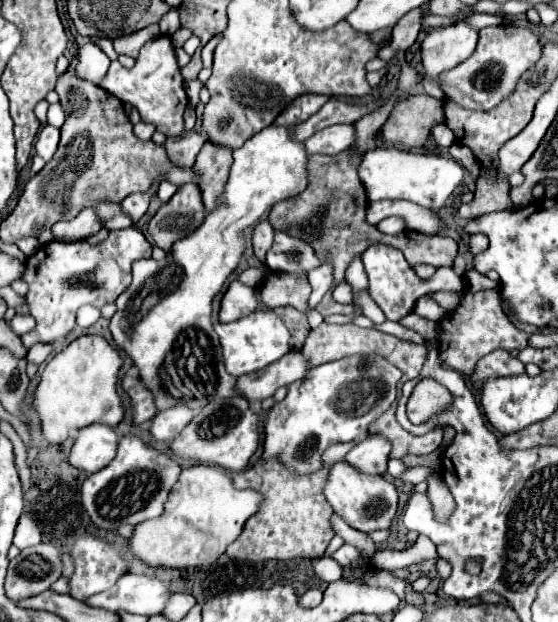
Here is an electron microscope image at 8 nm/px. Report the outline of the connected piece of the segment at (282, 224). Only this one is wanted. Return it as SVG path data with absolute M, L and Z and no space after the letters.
M355 151L339 155L311 155L309 157L309 185L297 197L279 201L269 211L269 223L275 229L291 231L291 235L313 245L321 261L331 261L335 267L335 281L343 281L343 273L355 255L361 255L371 245L371 235L377 231L365 221L367 197L357 175L361 157Z

